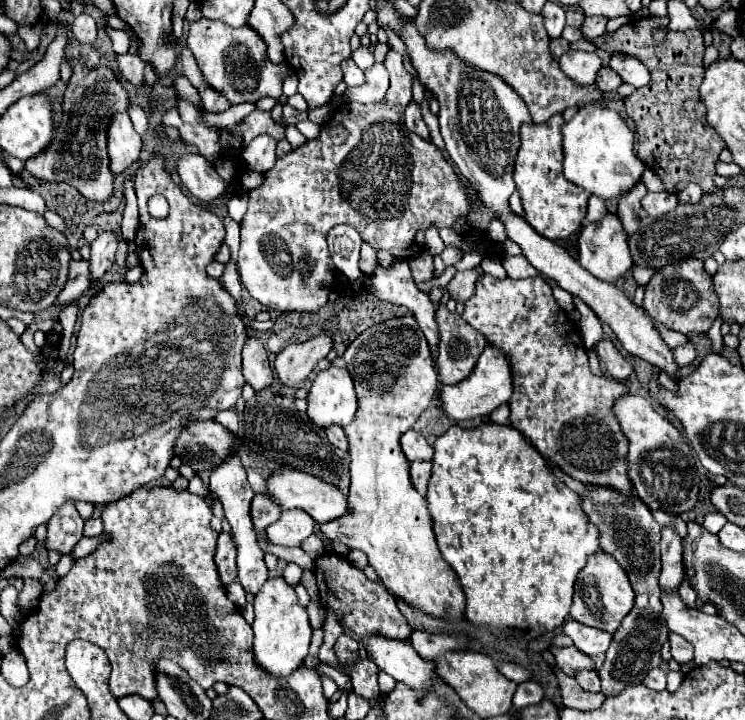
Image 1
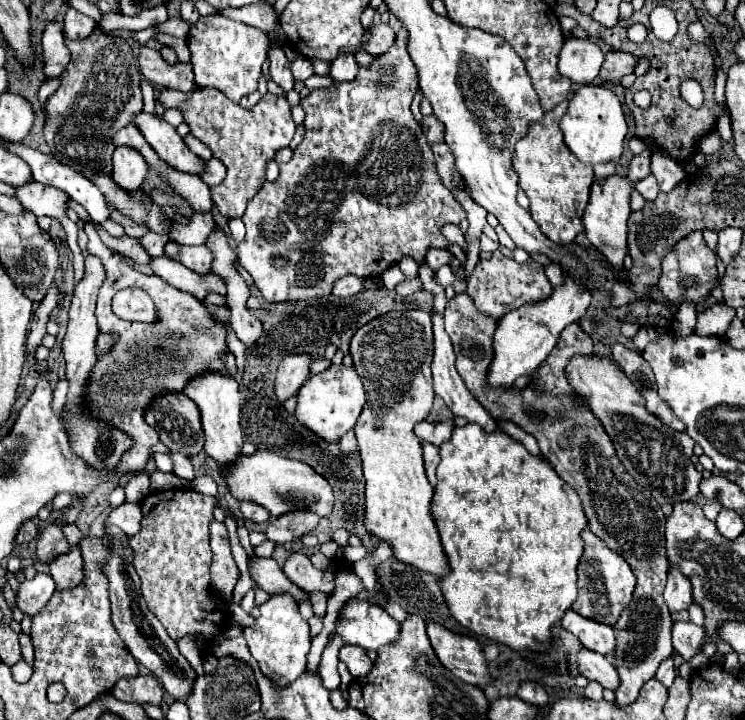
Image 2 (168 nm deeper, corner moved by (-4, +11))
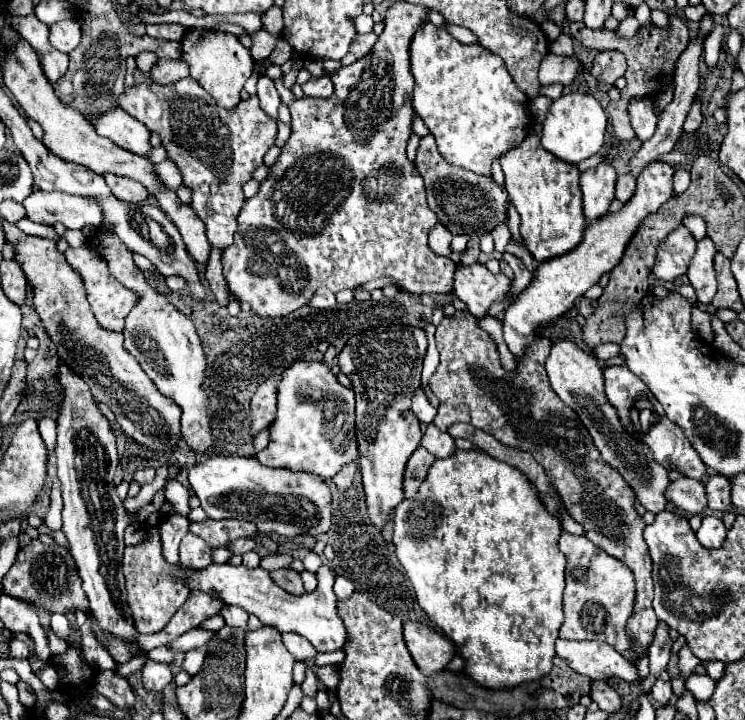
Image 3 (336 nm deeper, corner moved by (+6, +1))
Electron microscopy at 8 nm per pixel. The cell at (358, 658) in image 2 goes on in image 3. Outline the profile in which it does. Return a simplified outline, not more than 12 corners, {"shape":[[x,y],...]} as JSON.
{"shape":[[321,666],[317,670],[325,688],[335,690],[339,678],[337,666]]}

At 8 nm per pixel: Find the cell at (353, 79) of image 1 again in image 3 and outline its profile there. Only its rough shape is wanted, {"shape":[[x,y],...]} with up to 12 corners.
{"shape":[[329,74],[311,78],[301,88],[305,96],[329,98],[333,82]]}

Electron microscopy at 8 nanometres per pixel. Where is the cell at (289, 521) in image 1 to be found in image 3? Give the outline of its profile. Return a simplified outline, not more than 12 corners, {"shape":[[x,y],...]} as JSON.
{"shape":[[239,538],[233,542],[235,554],[245,554],[257,546],[253,538]]}

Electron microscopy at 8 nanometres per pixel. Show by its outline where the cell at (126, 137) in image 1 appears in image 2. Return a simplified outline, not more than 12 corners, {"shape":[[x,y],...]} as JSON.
{"shape":[[115,148],[111,176],[141,190],[147,162],[131,148]]}

